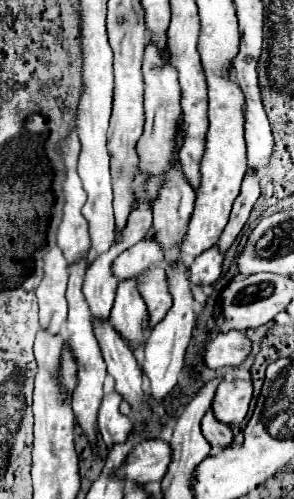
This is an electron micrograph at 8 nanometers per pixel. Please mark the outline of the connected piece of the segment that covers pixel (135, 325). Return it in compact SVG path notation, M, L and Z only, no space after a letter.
M137 276L119 282L111 308L111 324L133 348L145 342L147 334L143 332L143 324L147 324L147 308L137 288Z

